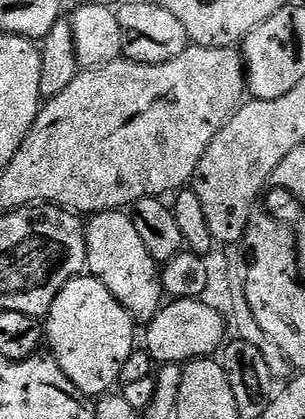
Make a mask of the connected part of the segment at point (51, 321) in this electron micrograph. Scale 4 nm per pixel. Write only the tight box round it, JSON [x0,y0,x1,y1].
[46,275,137,399]

